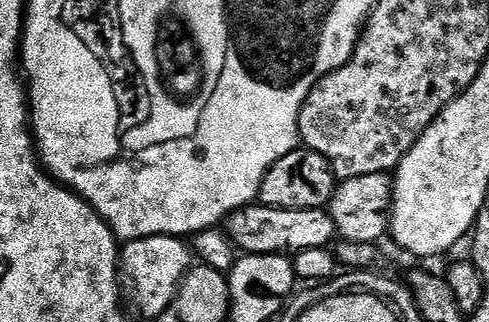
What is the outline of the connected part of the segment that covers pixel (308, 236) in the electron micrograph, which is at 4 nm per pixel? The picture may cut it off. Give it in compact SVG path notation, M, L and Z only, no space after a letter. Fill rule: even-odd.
M260 202L232 212L224 221L223 231L245 254L296 254L305 250L329 248L338 239L335 222L325 208L283 210Z

